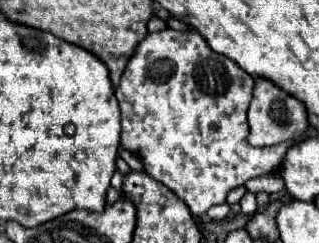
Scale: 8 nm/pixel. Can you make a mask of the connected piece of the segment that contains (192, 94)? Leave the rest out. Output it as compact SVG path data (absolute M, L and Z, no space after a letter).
M162 29L148 33L148 37L134 49L134 55L130 57L116 89L116 99L122 113L122 145L142 159L144 171L150 177L164 183L190 207L194 217L200 217L212 205L224 203L230 189L244 185L248 179L280 169L286 149L298 143L290 141L270 149L248 145L247 112L252 89L254 79L232 59L214 53L196 31Z

